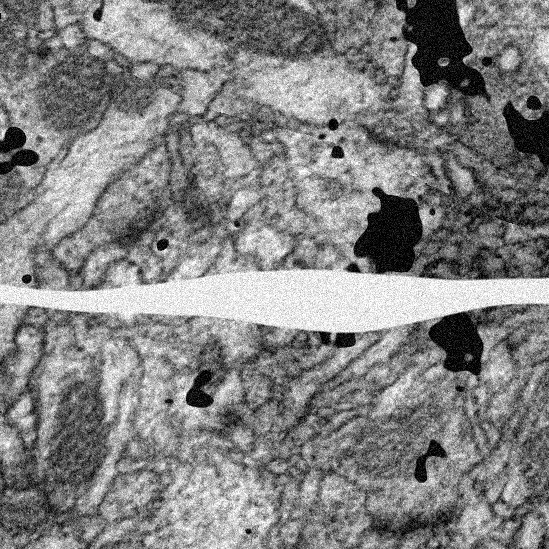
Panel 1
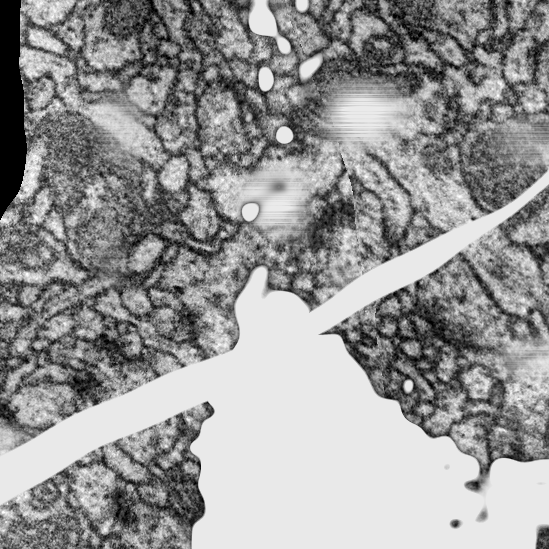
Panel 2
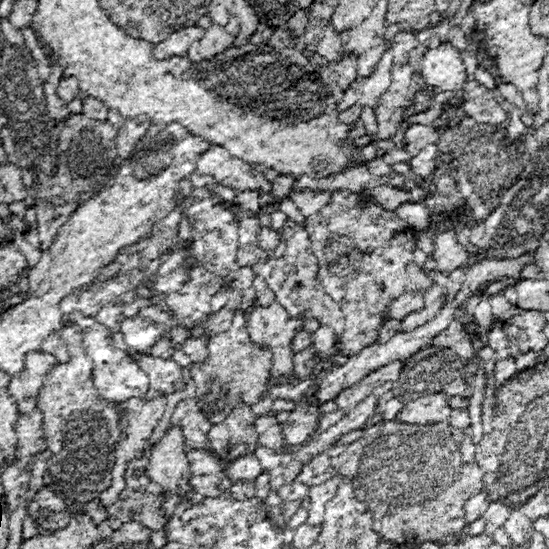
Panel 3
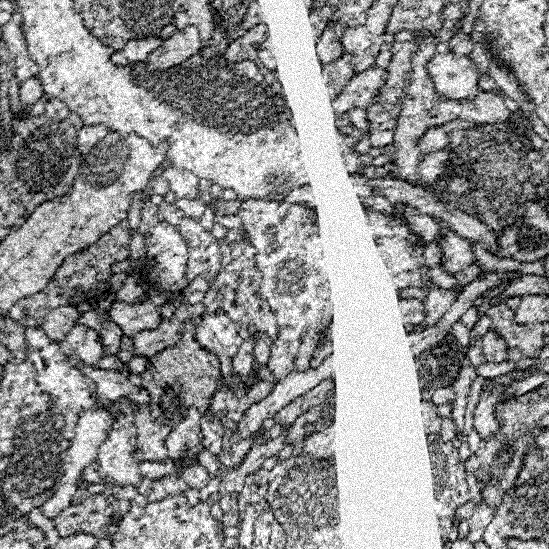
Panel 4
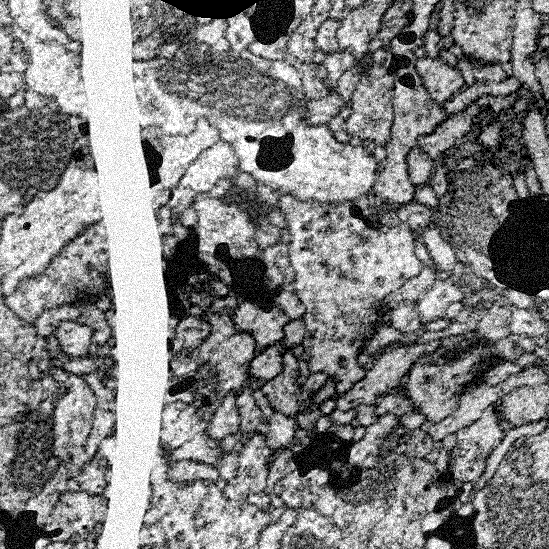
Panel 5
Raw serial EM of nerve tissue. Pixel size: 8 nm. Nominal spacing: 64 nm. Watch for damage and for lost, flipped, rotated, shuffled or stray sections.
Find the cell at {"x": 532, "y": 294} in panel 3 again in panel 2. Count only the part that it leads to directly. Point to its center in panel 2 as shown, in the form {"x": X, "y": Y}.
{"x": 63, "y": 326}

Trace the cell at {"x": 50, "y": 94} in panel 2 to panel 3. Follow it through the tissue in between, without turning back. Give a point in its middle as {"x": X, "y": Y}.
{"x": 545, "y": 14}

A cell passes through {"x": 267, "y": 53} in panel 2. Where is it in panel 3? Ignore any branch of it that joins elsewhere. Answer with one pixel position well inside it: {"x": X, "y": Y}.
{"x": 331, "y": 47}

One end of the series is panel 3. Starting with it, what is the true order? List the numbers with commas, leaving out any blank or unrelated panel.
3, 4, 1, 5, 2

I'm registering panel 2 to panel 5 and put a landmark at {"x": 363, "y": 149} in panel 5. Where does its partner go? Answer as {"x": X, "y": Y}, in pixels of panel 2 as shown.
{"x": 228, "y": 168}

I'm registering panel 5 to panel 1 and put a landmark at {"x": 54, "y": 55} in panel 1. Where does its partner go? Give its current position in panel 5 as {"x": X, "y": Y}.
{"x": 15, "y": 114}

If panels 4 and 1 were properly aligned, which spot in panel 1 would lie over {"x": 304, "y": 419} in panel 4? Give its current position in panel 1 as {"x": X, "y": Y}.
{"x": 374, "y": 374}

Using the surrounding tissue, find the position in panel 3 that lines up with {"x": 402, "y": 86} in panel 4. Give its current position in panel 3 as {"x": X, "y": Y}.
{"x": 399, "y": 78}

